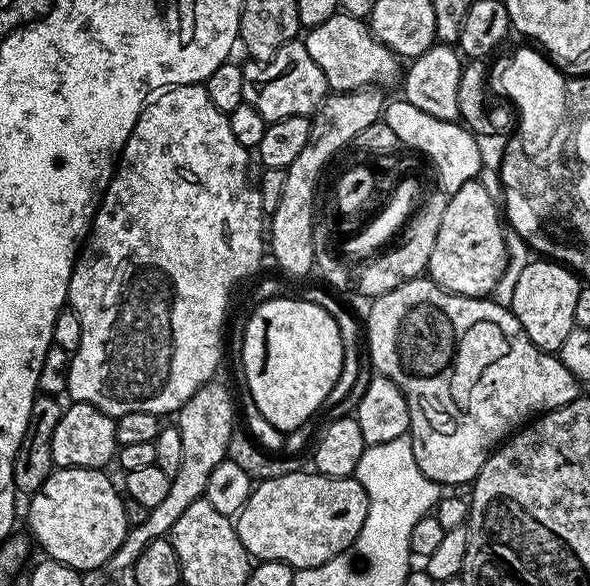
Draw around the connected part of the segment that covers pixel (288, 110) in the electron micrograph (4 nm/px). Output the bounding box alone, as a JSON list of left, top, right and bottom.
[242,39,329,123]

